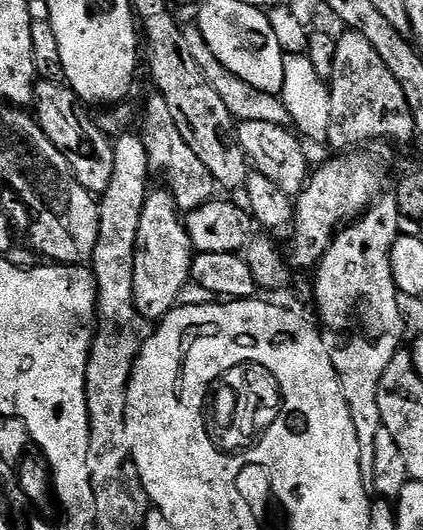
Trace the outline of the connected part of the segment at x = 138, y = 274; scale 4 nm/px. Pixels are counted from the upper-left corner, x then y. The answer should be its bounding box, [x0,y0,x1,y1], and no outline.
[135,188,195,320]

